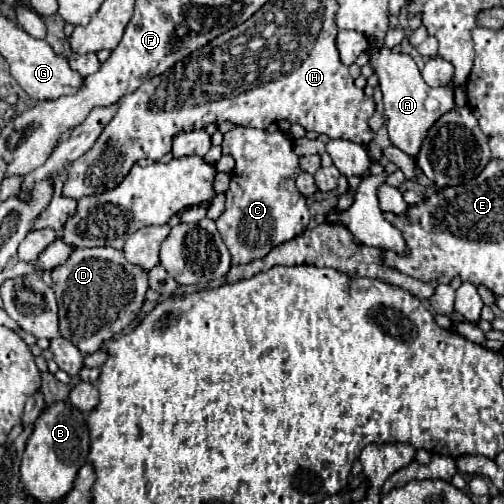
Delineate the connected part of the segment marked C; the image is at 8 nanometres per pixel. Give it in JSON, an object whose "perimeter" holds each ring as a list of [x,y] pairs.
{"perimeter":[[[236,126],[224,134],[222,154],[230,154],[236,162],[230,172],[230,188],[226,190],[226,210],[216,226],[232,254],[232,264],[246,264],[264,258],[274,246],[302,234],[310,214],[306,198],[296,188],[296,176],[302,172],[294,154],[292,136],[282,130],[266,132]]]}

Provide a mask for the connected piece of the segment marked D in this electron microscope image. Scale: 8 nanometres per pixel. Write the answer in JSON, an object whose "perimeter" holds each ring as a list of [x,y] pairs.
{"perimeter":[[[74,248],[68,260],[52,270],[52,280],[54,280],[54,292],[60,308],[60,336],[70,340],[78,350],[86,356],[96,352],[104,342],[112,340],[114,336],[122,334],[122,330],[138,316],[142,304],[144,304],[144,294],[148,290],[148,270],[142,266],[130,264],[124,258],[122,250],[116,248]]]}

